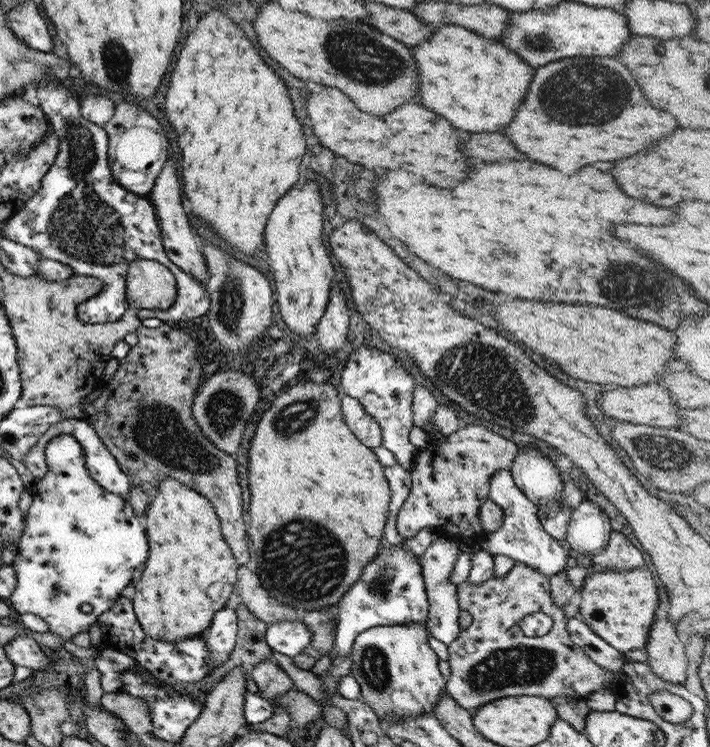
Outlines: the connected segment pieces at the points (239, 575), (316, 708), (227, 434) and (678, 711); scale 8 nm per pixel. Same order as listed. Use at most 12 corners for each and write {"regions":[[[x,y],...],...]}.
{"regions":[[[245,565],[235,571],[234,593],[261,622],[299,621],[260,585]],[[298,689],[277,696],[291,726],[322,721],[322,706]],[[245,371],[202,380],[191,412],[201,432],[237,460],[260,400]],[[666,690],[650,692],[658,719],[683,723],[693,712],[687,700]]]}

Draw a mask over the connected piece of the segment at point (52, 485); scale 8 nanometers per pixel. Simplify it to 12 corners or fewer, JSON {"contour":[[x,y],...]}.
{"contour":[[54,436],[11,564],[15,616],[70,640],[113,606],[143,521]]}

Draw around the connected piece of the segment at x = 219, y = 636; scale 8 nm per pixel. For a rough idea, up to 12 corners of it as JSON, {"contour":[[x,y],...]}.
{"contour":[[233,604],[220,608],[204,635],[208,674],[220,667],[235,644]]}

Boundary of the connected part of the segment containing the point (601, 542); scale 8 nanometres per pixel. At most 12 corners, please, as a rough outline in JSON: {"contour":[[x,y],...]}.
{"contour":[[583,498],[563,539],[586,563],[605,548],[607,515]]}

